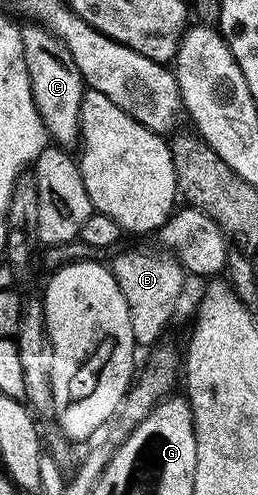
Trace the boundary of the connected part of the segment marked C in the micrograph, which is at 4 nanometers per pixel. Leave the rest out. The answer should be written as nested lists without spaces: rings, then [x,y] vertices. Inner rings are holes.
[[[28,23],[21,28],[21,49],[24,51],[24,63],[29,73],[33,101],[45,123],[47,134],[59,146],[70,147],[79,140],[79,107],[82,105],[86,84],[79,68],[71,57],[71,52],[54,33],[50,33],[37,23]]]

